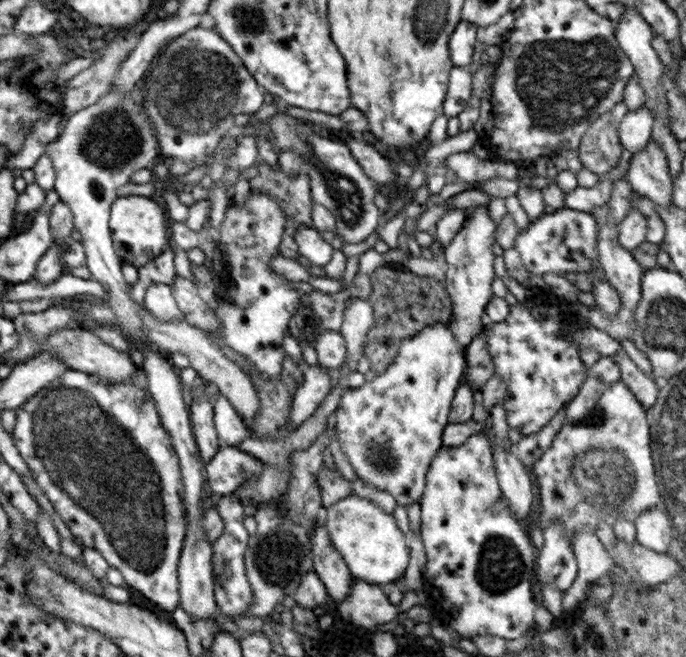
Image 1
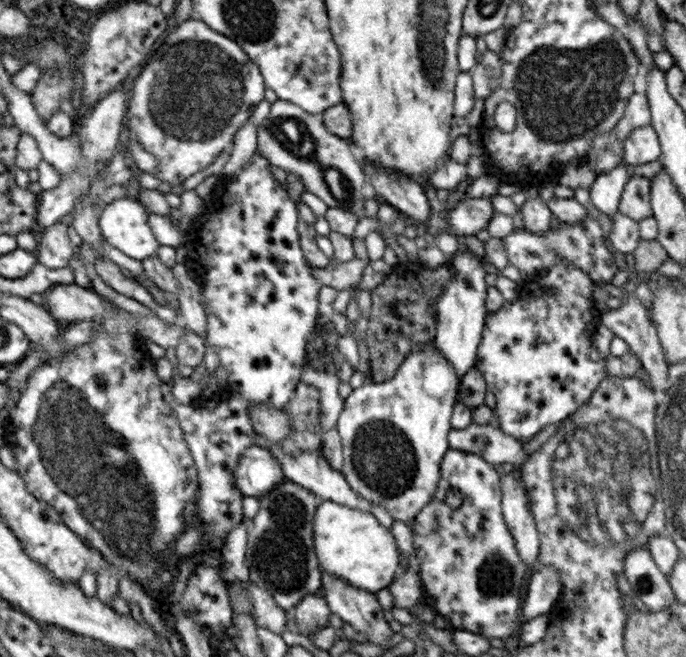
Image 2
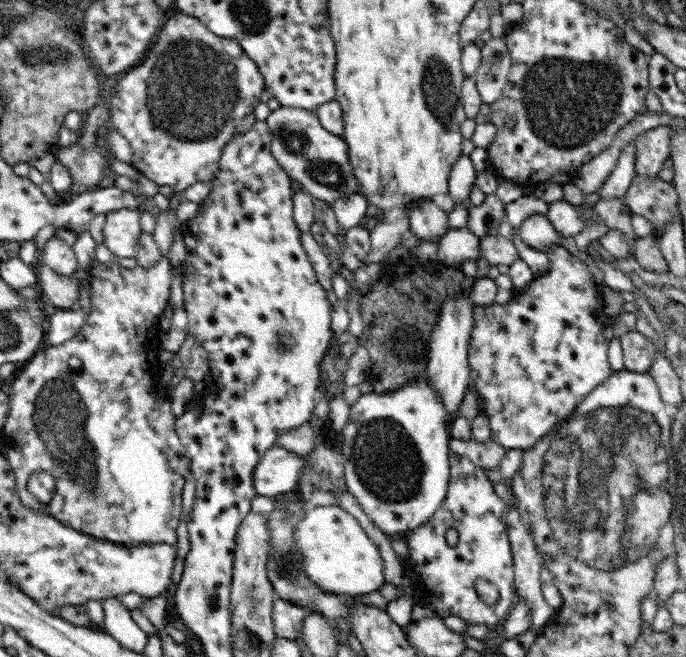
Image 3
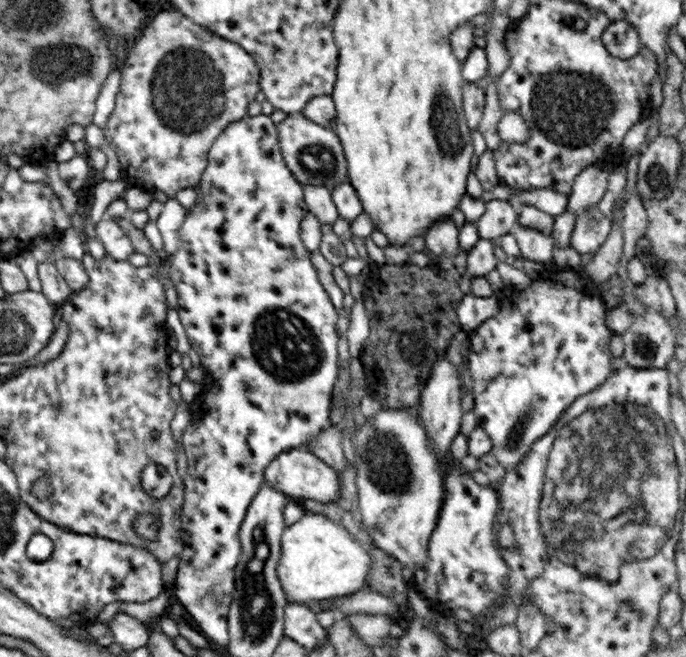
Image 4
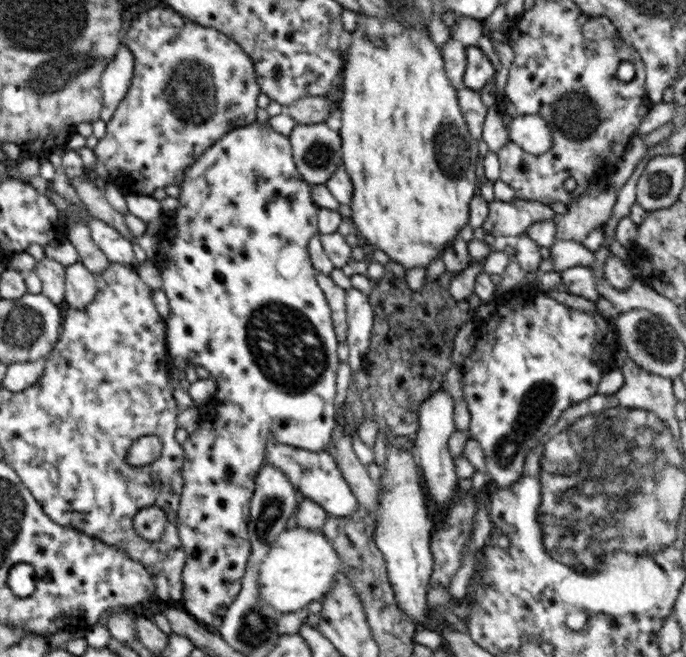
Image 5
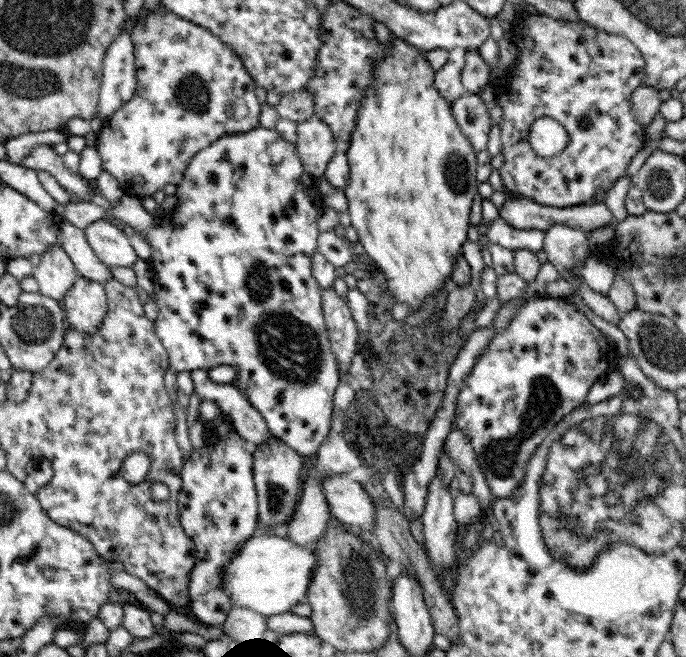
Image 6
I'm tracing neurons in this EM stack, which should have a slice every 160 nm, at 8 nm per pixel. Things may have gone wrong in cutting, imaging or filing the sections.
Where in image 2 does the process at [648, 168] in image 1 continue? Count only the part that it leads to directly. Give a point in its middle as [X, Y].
[675, 223]

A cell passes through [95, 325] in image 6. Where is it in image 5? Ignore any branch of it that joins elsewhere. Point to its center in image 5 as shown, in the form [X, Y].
[81, 286]

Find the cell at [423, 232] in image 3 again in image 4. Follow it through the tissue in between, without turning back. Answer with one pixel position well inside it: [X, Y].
[443, 240]

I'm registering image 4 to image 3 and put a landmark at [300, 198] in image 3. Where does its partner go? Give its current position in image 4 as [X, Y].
[300, 198]

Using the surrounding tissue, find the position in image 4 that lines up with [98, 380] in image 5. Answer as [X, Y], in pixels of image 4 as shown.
[98, 380]

